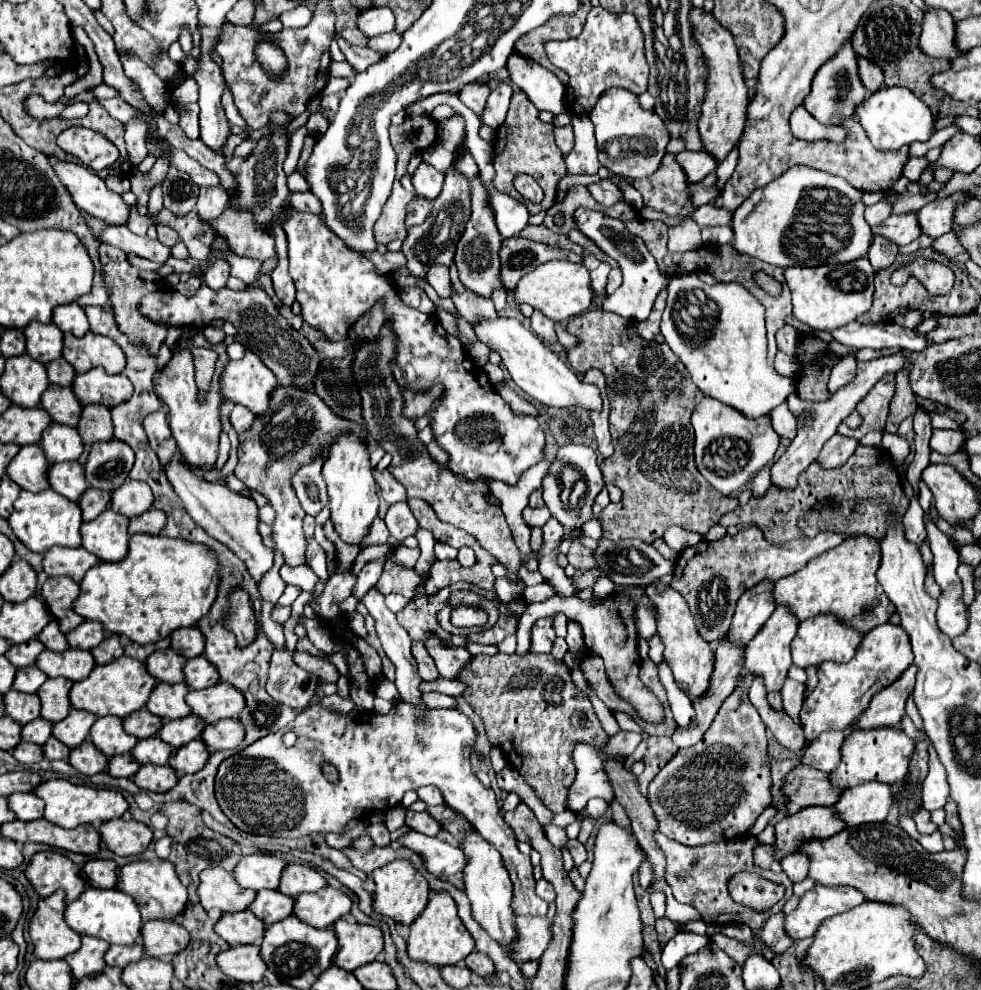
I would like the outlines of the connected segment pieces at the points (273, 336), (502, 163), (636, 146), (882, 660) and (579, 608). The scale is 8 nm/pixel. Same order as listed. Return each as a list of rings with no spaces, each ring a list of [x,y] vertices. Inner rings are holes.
[[[201,286],[199,292],[191,298],[185,298],[177,290],[157,290],[147,296],[143,296],[143,302],[139,302],[139,312],[155,322],[155,324],[165,324],[165,326],[197,326],[205,328],[211,320],[223,318],[229,320],[237,332],[239,340],[243,346],[247,346],[251,352],[255,352],[263,364],[267,364],[273,374],[277,376],[279,384],[283,386],[301,386],[301,388],[311,388],[313,378],[319,368],[319,354],[311,346],[311,342],[297,330],[289,326],[289,322],[277,312],[277,306],[273,300],[261,290],[249,286],[247,290],[235,292],[229,288],[223,288],[219,292]]]
[[[515,92],[513,98],[511,98],[507,118],[505,118],[503,126],[497,128],[497,140],[495,140],[495,170],[497,170],[495,186],[501,192],[505,192],[505,194],[509,194],[515,200],[525,204],[531,215],[553,206],[555,186],[567,174],[563,154],[555,144],[553,126],[541,122],[537,118],[537,114],[539,114],[539,110],[529,102],[529,98],[523,92]],[[517,174],[529,174],[531,178],[535,178],[535,182],[543,188],[543,200],[541,202],[531,203],[520,196],[519,192],[515,190],[515,186],[513,186],[513,178]]]
[[[623,88],[607,90],[597,100],[589,118],[595,124],[599,162],[609,172],[635,180],[635,178],[647,178],[659,168],[659,162],[665,156],[669,134],[663,126],[663,120],[659,120],[653,110],[643,110],[639,106],[635,94]]]
[[[889,622],[865,634],[863,642],[859,644],[859,650],[855,652],[855,658],[849,664],[823,662],[817,668],[819,684],[801,708],[801,726],[805,730],[805,738],[811,742],[825,730],[849,730],[847,726],[851,726],[851,722],[859,714],[863,714],[871,698],[879,690],[895,682],[911,664],[913,652],[905,630]]]
[[[553,596],[541,604],[535,604],[535,618],[545,618],[547,612],[551,612],[553,616],[557,612],[563,612],[569,620],[575,620],[581,624],[583,634],[585,634],[585,646],[591,652],[597,652],[603,660],[605,660],[605,674],[615,690],[615,694],[623,700],[627,700],[639,714],[639,718],[643,718],[645,722],[651,724],[659,724],[665,716],[665,706],[663,702],[657,700],[657,696],[643,686],[643,682],[639,680],[639,666],[641,666],[641,658],[637,654],[637,628],[635,628],[635,604],[627,598],[627,596],[609,596],[605,598],[601,604],[593,604],[591,600],[583,602],[579,598],[561,598],[561,596]]]

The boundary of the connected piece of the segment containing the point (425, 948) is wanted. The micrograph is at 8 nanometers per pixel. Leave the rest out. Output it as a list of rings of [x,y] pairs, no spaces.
[[[431,892],[429,904],[419,914],[419,918],[411,924],[411,934],[407,938],[409,958],[415,962],[425,962],[425,964],[433,964],[441,968],[441,966],[457,964],[463,958],[467,958],[467,954],[473,952],[473,946],[475,946],[475,940],[471,938],[471,934],[467,934],[467,928],[457,916],[457,906],[453,898],[449,894]]]

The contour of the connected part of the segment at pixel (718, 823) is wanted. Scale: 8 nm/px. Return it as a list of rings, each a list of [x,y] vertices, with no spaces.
[[[743,676],[743,686],[737,688],[721,706],[715,722],[705,732],[703,740],[693,748],[679,748],[677,754],[663,766],[663,770],[649,784],[649,804],[659,822],[659,830],[685,846],[703,846],[723,838],[741,838],[749,826],[755,824],[759,814],[771,804],[771,780],[767,762],[767,736],[765,724],[757,708],[749,702],[747,690],[751,686],[751,676]]]

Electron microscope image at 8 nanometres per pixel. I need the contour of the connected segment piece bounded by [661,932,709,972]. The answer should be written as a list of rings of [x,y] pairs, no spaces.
[[[677,932],[675,938],[671,938],[667,942],[667,946],[663,948],[661,954],[661,966],[665,968],[665,972],[669,972],[671,968],[675,968],[687,954],[695,954],[697,950],[701,950],[703,946],[707,946],[709,938],[703,934],[689,934],[689,932]]]

